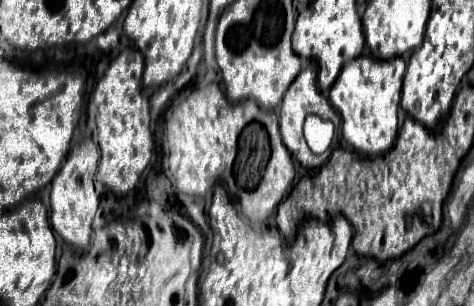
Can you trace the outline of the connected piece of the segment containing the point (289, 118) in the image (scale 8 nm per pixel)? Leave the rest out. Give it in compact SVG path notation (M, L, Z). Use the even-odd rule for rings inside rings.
M315 60L311 62L311 66L309 66L305 72L301 72L301 74L293 80L293 84L289 86L289 90L285 92L285 98L283 98L283 102L281 102L279 126L281 126L283 142L285 142L285 146L289 148L289 152L297 158L297 162L301 162L301 164L307 166L307 168L319 168L319 166L323 166L323 164L329 160L333 148L329 148L329 150L323 152L323 154L313 154L313 152L309 150L309 146L307 146L307 142L305 142L305 136L303 136L303 124L305 124L305 118L307 118L309 114L317 114L317 116L321 116L321 118L329 118L329 120L335 124L337 130L341 128L341 118L339 118L339 114L333 110L333 106L329 106L329 100L321 94L319 86L317 86L317 62L315 62Z

